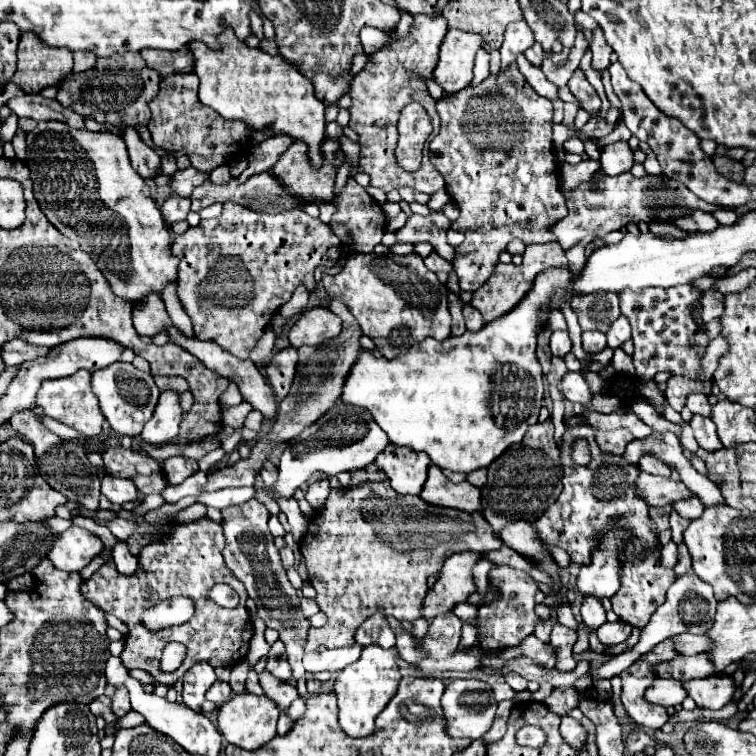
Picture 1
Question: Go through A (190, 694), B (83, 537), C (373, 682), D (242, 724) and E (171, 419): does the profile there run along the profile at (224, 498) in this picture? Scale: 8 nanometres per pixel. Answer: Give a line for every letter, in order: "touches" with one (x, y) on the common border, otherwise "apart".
A: apart
B: apart
C: apart
D: apart
E: apart

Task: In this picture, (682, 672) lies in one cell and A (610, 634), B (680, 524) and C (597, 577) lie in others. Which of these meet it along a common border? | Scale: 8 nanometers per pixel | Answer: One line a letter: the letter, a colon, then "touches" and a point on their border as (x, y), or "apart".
A: apart
B: apart
C: apart

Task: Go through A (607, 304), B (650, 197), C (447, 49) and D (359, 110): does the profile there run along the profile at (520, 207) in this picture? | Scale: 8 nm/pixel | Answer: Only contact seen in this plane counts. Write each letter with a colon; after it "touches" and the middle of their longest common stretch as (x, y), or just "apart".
A: apart
B: touches (560, 219)
C: touches (461, 89)
D: touches (441, 175)

